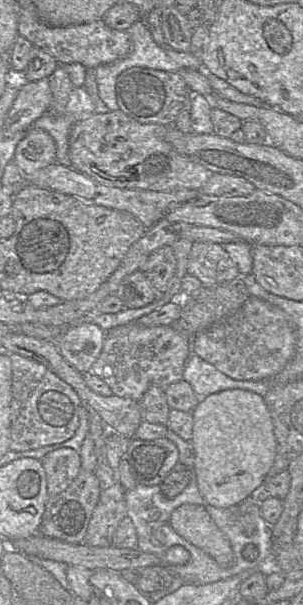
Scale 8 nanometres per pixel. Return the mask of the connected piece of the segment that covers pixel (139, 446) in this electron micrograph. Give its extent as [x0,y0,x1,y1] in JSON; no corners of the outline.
[125,437,178,485]

